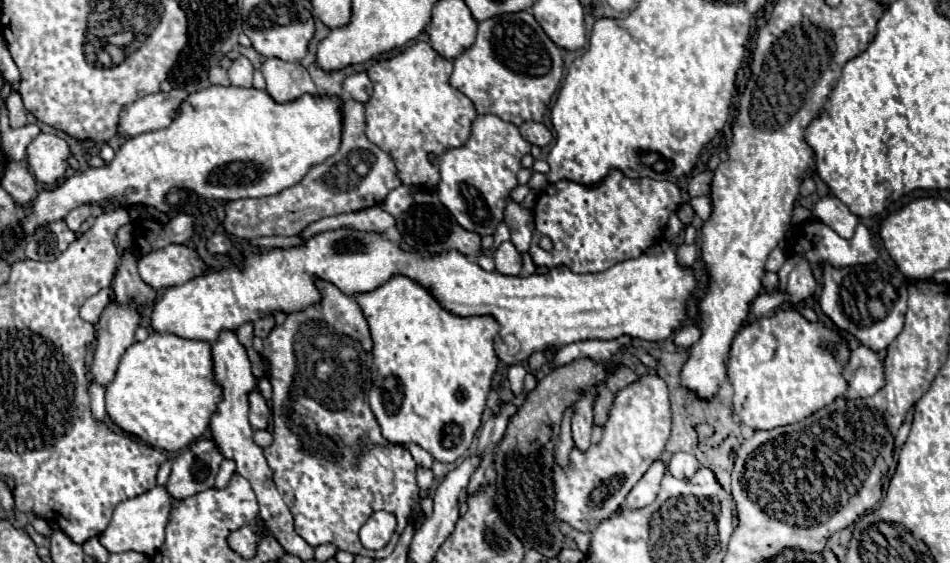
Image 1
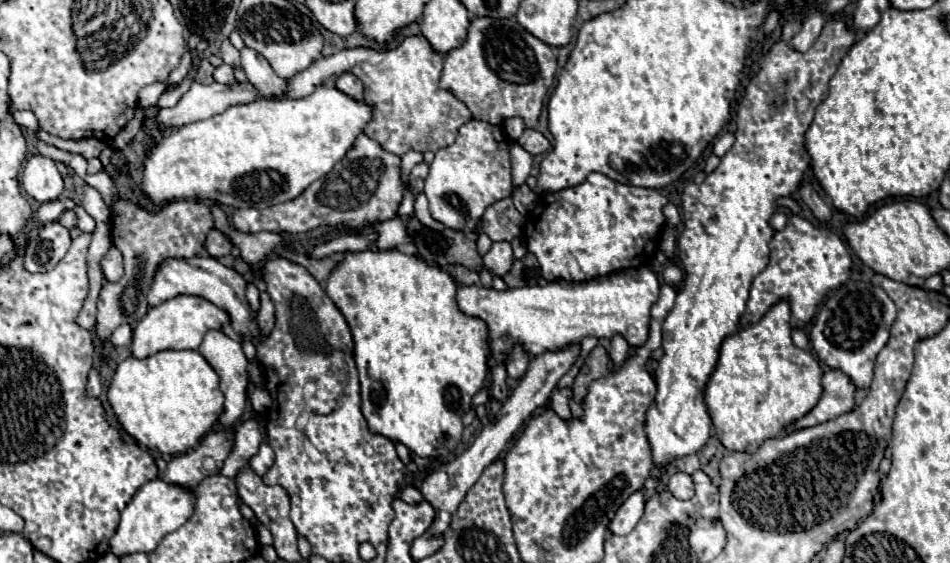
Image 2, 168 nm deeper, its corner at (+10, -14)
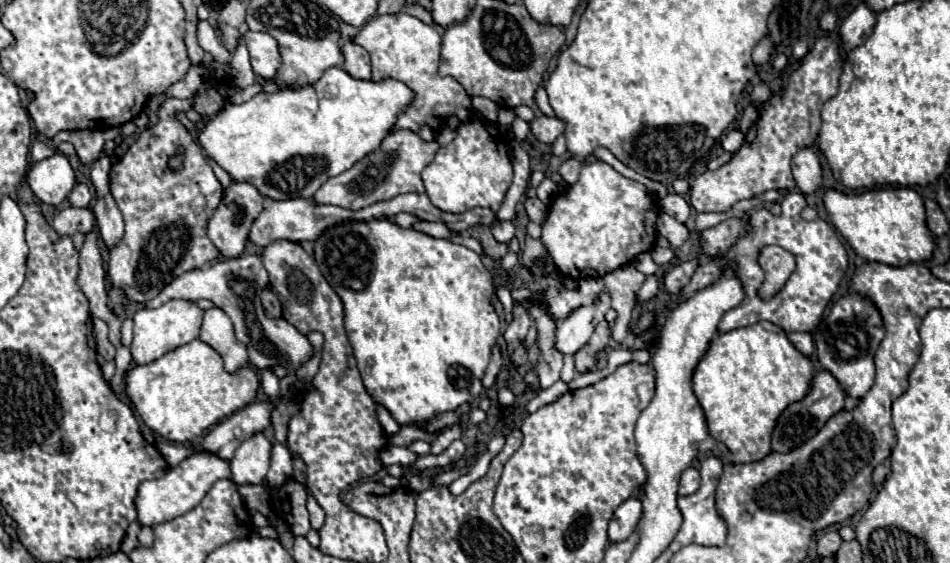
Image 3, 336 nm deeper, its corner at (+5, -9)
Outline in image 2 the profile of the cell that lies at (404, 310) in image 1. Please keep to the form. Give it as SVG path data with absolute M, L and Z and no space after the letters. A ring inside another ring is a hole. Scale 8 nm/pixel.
M369 249L369 251L361 251L361 253L347 251L343 261L329 273L327 285L325 285L327 295L339 307L339 311L347 319L349 329L353 333L353 341L355 341L353 357L355 357L355 363L357 363L359 383L361 383L361 411L363 411L371 431L381 433L391 441L403 443L407 449L411 449L419 457L445 459L447 455L453 453L453 449L461 441L461 433L463 433L461 417L467 413L475 393L479 393L479 389L483 387L483 383L487 379L487 371L489 371L489 367L487 367L487 355L489 355L487 323L483 319L479 319L479 317L469 317L469 315L461 313L461 309L457 307L457 299L455 299L457 289L459 289L459 283L445 269L429 265L425 259L419 259L419 255L405 255L405 253L397 251L397 249L387 249L387 251L371 251Z

